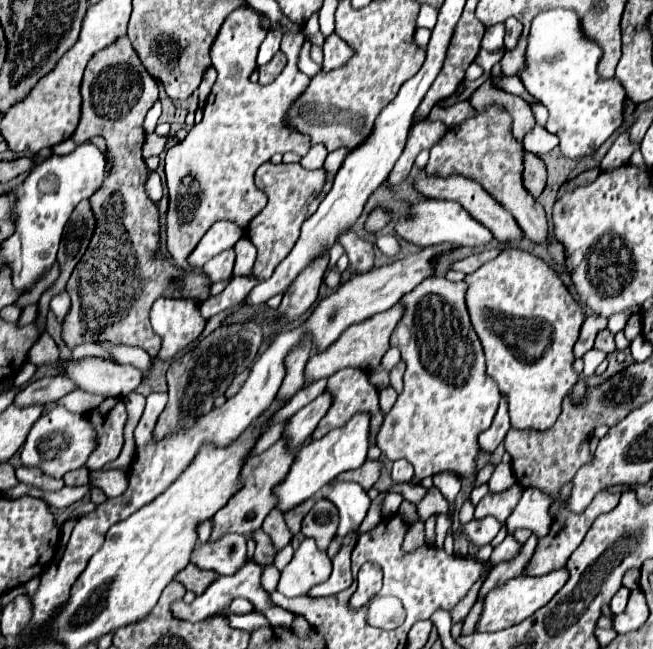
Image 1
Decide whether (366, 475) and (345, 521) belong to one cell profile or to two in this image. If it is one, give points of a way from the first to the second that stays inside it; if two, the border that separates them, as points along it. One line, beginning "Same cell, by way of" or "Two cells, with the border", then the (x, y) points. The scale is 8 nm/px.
Two cells, with the border (335, 480), (354, 482), (355, 484), (361, 486), (363, 490), (367, 491)

